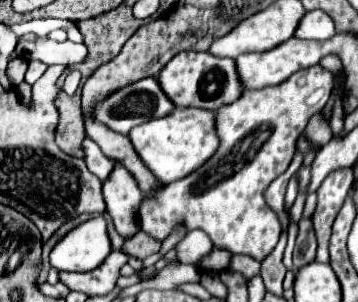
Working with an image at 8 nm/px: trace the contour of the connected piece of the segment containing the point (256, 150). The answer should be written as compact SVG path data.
M313 65L309 69L301 69L283 81L277 87L265 87L259 91L245 91L237 101L225 105L215 111L215 125L219 147L217 153L201 167L183 177L181 181L173 181L169 185L161 185L149 195L143 195L139 207L139 229L143 233L153 235L171 235L175 227L183 225L189 231L201 229L205 231L217 249L225 249L229 253L243 253L257 261L263 261L277 245L281 237L281 221L277 213L265 201L265 189L277 179L291 163L295 153L295 143L309 123L311 115L321 111L333 91L333 75L325 71L321 65Z

